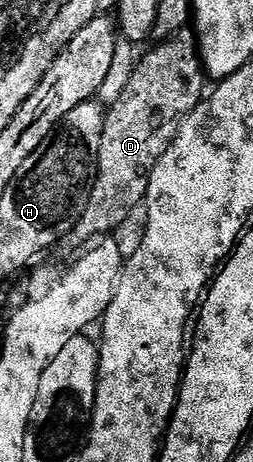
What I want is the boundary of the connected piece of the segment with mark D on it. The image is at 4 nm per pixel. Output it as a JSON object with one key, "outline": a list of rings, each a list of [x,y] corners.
{"outline":[[[187,29],[174,35],[171,39],[161,40],[146,56],[134,63],[129,76],[124,79],[118,95],[118,100],[111,105],[110,111],[105,112],[102,121],[102,136],[98,150],[98,169],[94,172],[92,193],[88,197],[88,205],[79,217],[78,223],[73,227],[64,240],[65,246],[85,248],[91,241],[99,237],[106,237],[109,231],[122,227],[126,218],[134,210],[143,206],[150,174],[155,165],[164,157],[164,153],[172,145],[180,125],[198,108],[204,98],[202,86],[208,83],[204,74],[202,56],[198,50],[196,35],[193,30]]]}

